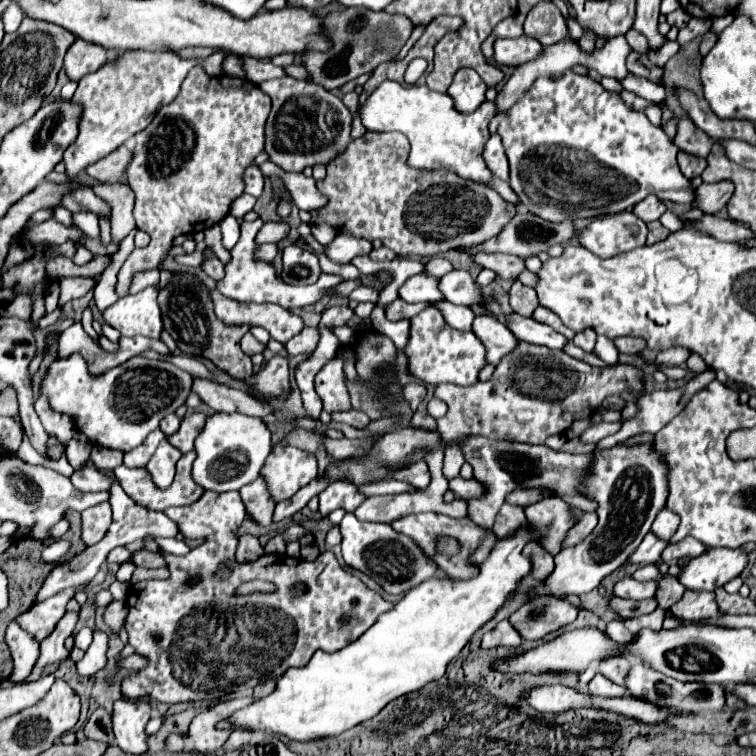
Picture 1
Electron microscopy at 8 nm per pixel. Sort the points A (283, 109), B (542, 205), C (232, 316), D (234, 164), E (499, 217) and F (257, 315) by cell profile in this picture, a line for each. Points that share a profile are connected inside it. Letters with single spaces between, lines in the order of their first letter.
A
B
C F
D
E

